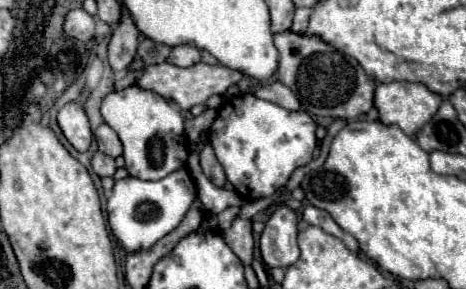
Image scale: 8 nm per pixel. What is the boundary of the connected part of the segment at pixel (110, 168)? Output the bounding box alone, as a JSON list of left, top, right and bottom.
[91,151,117,177]

